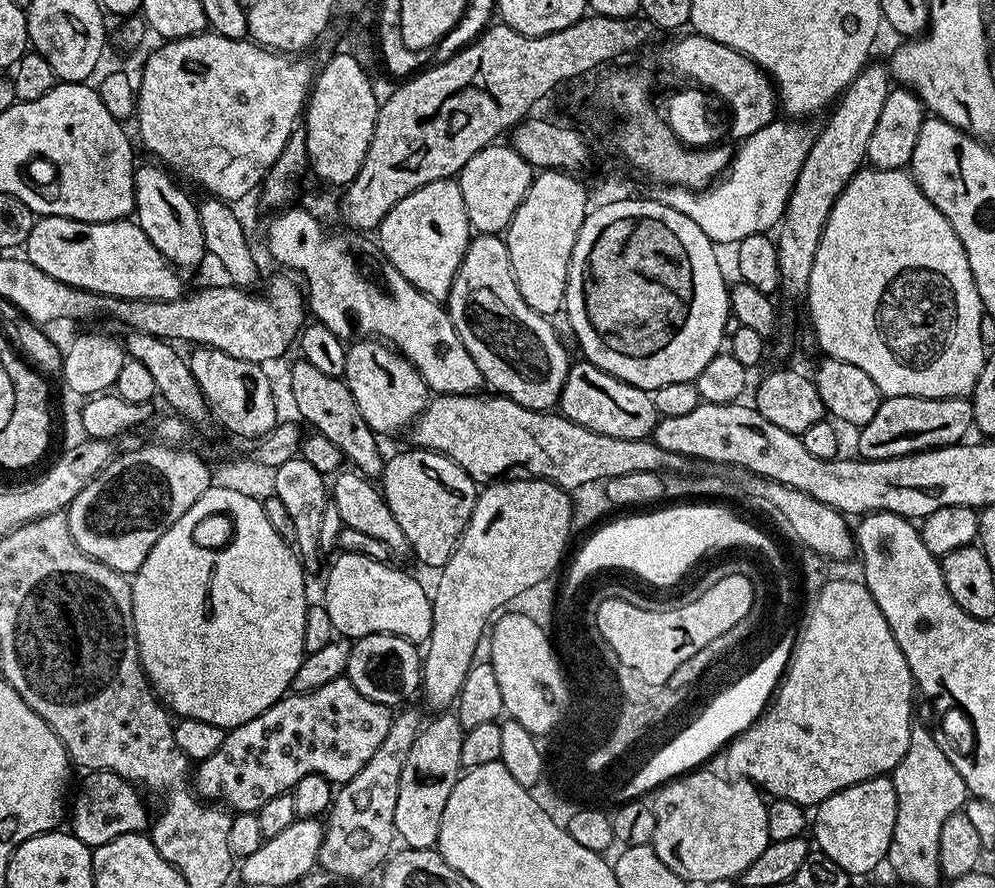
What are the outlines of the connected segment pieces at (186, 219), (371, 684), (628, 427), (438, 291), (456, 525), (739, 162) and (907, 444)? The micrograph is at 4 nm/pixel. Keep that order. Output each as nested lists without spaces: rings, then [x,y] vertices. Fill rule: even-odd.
[[[141,163],[136,169],[135,223],[139,224],[146,238],[154,242],[154,246],[168,259],[169,264],[180,270],[196,268],[206,259],[197,201],[192,201],[175,184],[177,181],[171,171],[165,170],[159,163],[148,163],[152,164]]]
[[[370,634],[355,641],[346,679],[370,702],[395,706],[422,688],[422,652],[412,641],[394,634]]]
[[[587,362],[573,363],[568,369],[568,377],[562,386],[558,411],[570,422],[578,426],[586,426],[598,434],[610,434],[610,438],[638,438],[649,439],[655,433],[658,413],[651,395],[638,386],[630,386],[610,374],[606,374],[600,368]]]
[[[455,179],[430,182],[414,194],[402,198],[391,208],[378,229],[378,248],[412,285],[431,300],[447,301],[448,291],[456,277],[458,266],[468,249],[470,229],[466,218],[466,202],[462,202],[462,190]]]
[[[411,450],[412,452],[400,452],[397,456],[388,456],[384,462],[382,473],[382,493],[384,500],[388,503],[394,518],[398,520],[398,526],[402,528],[402,533],[408,540],[409,549],[424,564],[429,564],[433,570],[443,568],[445,562],[450,558],[450,554],[456,548],[456,542],[460,535],[464,533],[464,528],[468,525],[470,514],[476,505],[478,495],[477,481],[468,475],[462,466],[458,466],[450,458],[443,456],[441,452],[431,450]]]
[[[792,118],[773,120],[772,123],[762,126],[762,130],[739,141],[740,149],[738,147],[735,149],[726,178],[717,179],[707,190],[665,187],[662,203],[686,214],[686,218],[690,218],[690,222],[694,222],[694,226],[698,226],[702,234],[706,234],[706,238],[710,238],[717,246],[723,246],[723,244],[735,246],[742,238],[750,238],[750,234],[771,233],[784,219],[788,199],[794,190],[798,174],[806,162],[806,154],[810,154],[812,143],[816,141],[817,129],[811,128],[808,124],[811,123],[797,122]]]
[[[889,396],[881,399],[878,414],[866,422],[866,426],[859,429],[856,435],[856,448],[859,459],[889,460],[899,456],[912,456],[915,452],[929,452],[932,448],[944,448],[947,444],[959,444],[965,439],[969,431],[973,431],[972,401],[963,396],[954,398],[914,398],[913,396]]]

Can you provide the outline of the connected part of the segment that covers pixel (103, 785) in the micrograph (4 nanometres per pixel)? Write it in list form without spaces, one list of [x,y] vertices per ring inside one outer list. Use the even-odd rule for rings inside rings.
[[[92,770],[76,792],[76,828],[74,834],[89,848],[110,842],[122,834],[144,832],[150,824],[150,812],[144,809],[145,797],[137,785],[123,780],[117,772]]]

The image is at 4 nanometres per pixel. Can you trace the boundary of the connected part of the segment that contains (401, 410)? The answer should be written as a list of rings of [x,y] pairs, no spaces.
[[[360,338],[347,345],[346,370],[342,379],[350,394],[354,394],[362,418],[366,418],[377,434],[407,429],[430,403],[430,389],[415,366],[395,348],[376,338]]]

